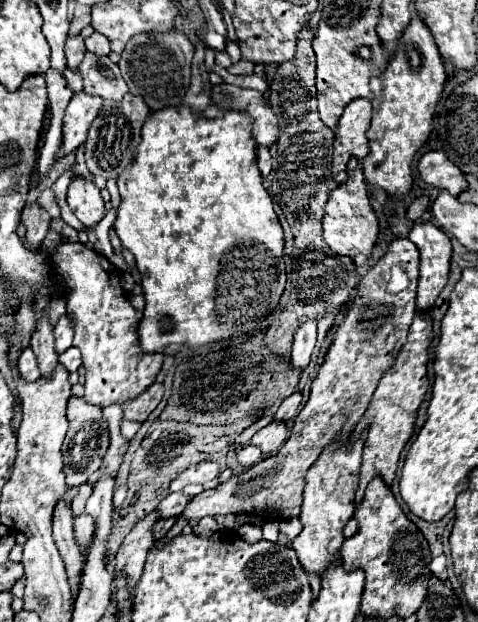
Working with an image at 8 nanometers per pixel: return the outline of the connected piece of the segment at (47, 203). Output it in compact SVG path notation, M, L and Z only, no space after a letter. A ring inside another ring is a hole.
M44 190L44 192L40 194L38 202L40 202L40 208L44 208L44 210L50 214L52 220L60 216L60 208L58 208L58 204L56 204L56 198L54 198L54 192L52 192L52 190Z

